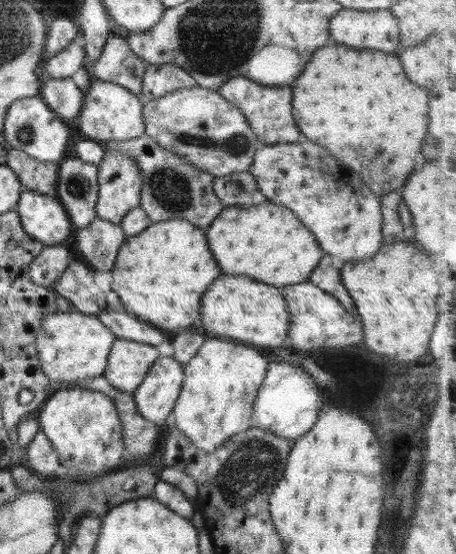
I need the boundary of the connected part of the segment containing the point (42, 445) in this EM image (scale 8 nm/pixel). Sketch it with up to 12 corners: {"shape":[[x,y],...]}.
{"shape":[[42,431],[28,445],[24,464],[43,479],[60,468]]}

